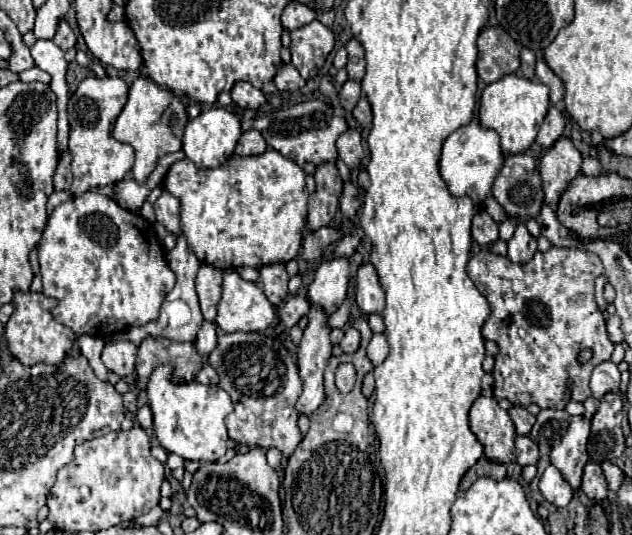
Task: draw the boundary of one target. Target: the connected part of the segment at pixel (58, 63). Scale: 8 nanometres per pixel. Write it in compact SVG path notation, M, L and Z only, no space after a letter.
M37 40L31 48L31 56L35 64L51 74L51 90L57 94L57 106L59 106L59 134L57 134L57 156L61 156L67 148L69 138L69 120L67 120L67 84L65 84L65 72L67 72L67 60L65 52L53 42L53 40Z

